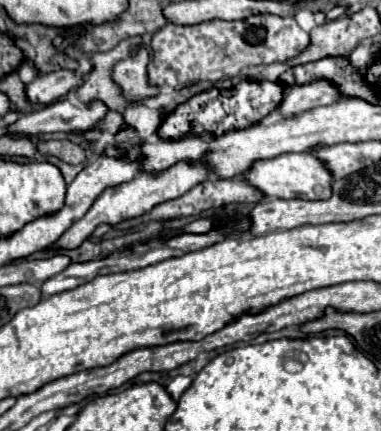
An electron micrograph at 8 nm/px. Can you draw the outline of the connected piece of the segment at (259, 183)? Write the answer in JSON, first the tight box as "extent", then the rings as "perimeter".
{"extent":[245,153,333,199],"perimeter":[[[285,153],[275,159],[257,161],[245,175],[245,181],[271,199],[327,199],[333,183],[331,171],[327,171],[327,167],[323,167],[323,163],[319,163],[319,159],[315,159],[311,153]]]}

